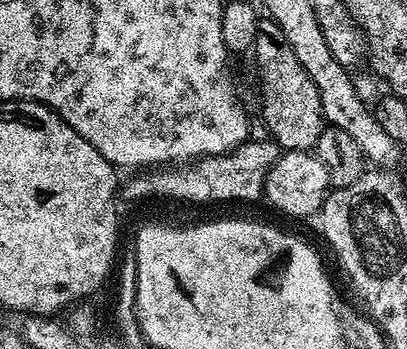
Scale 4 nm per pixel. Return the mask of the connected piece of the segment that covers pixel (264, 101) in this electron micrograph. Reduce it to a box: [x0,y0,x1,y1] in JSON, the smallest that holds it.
[256,19,325,151]

